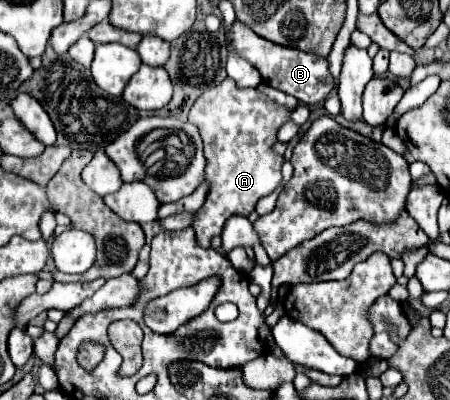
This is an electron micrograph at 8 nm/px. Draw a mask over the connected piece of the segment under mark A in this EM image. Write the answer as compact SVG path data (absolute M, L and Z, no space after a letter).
M226 78L222 84L218 84L216 88L204 92L192 106L188 122L192 122L194 126L198 126L200 136L204 140L204 156L208 160L206 166L206 180L210 182L210 192L206 196L204 206L196 212L196 228L202 228L202 248L210 248L210 238L222 232L224 222L228 220L228 216L232 214L242 214L248 216L256 202L270 194L282 180L280 174L280 166L284 162L282 156L272 152L272 144L276 142L276 132L278 128L288 122L290 118L290 110L280 108L272 102L268 102L258 90L254 88L238 88L234 84L234 80Z

